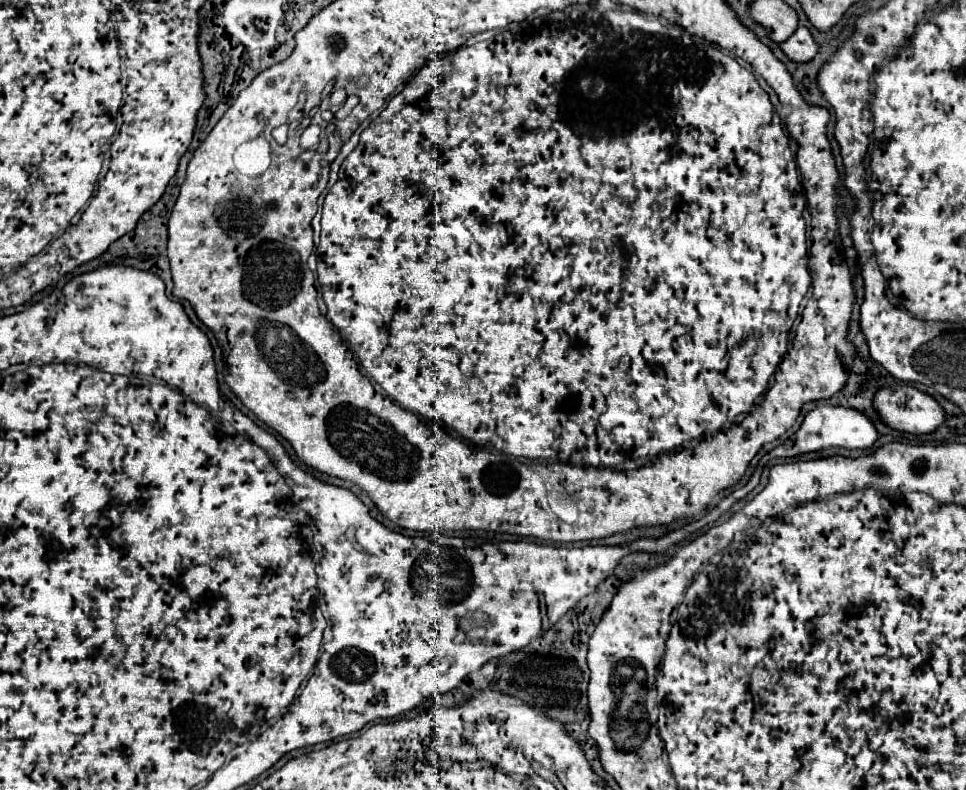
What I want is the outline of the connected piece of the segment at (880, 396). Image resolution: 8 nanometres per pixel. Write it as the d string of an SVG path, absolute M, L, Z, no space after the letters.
M891 385L891 387L883 387L875 393L875 409L879 411L881 419L891 425L893 429L899 431L907 431L907 433L915 433L915 435L925 435L925 433L933 433L937 431L941 425L945 425L947 421L947 413L945 409L927 393L911 387L911 385Z

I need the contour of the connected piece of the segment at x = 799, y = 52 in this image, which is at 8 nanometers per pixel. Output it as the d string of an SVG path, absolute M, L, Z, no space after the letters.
M807 27L797 29L797 31L795 31L785 43L781 43L779 47L783 49L783 53L785 53L789 59L793 59L793 61L797 61L797 63L807 63L807 61L811 61L811 59L819 53L819 45L815 43L815 39L813 39L813 35L809 33Z

